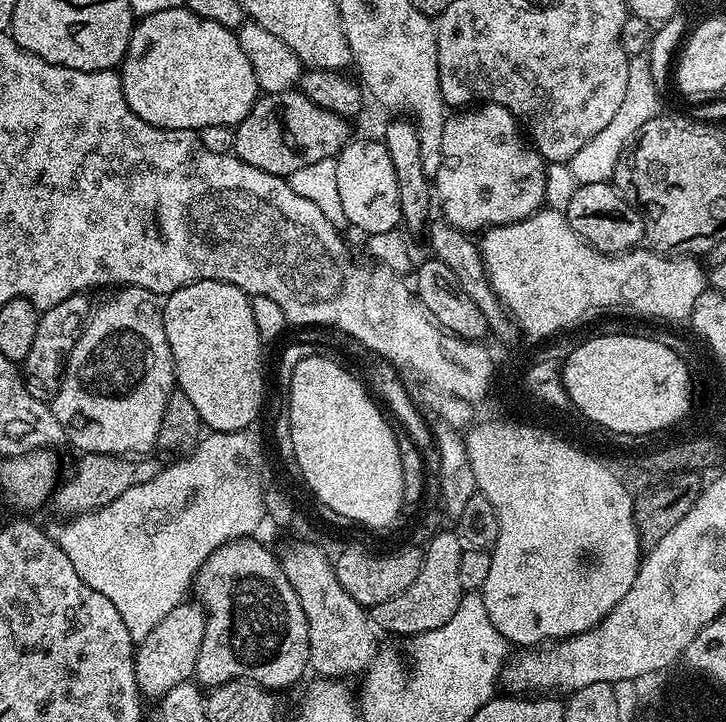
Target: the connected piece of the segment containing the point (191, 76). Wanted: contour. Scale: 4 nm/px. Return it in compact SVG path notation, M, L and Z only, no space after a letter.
M187 6L175 8L174 10L158 10L158 14L139 17L135 21L130 34L130 42L124 55L124 62L120 65L118 71L120 81L122 82L122 90L126 94L126 102L130 106L130 110L134 110L134 114L138 114L138 118L142 118L159 128L177 128L178 130L199 130L206 126L226 126L227 128L232 128L240 124L242 118L246 118L246 114L250 114L250 110L254 106L258 95L254 70L250 67L250 61L246 59L246 54L242 54L242 46L238 46L236 32L226 26L222 26L218 22L207 20L198 14L194 14Z

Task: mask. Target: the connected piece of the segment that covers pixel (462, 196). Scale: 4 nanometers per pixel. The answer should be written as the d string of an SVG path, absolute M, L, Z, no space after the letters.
M481 104L449 115L442 130L442 162L434 177L434 196L440 200L443 219L461 232L480 234L498 224L518 222L545 207L546 161L522 135L510 110L497 104Z

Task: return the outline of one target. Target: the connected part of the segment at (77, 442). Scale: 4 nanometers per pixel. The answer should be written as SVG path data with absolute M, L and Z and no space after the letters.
M121 287L117 296L112 296L100 309L93 311L88 317L87 324L84 325L84 331L80 333L78 342L72 348L68 356L68 362L64 365L64 375L60 378L60 389L58 394L50 402L52 413L58 418L58 422L64 428L64 434L67 443L80 448L81 453L97 452L107 456L127 457L129 454L148 454L156 448L156 439L158 430L162 426L162 414L166 410L166 402L170 394L177 387L176 367L170 354L170 342L166 342L166 330L164 329L164 313L162 311L161 301L156 293L145 288Z

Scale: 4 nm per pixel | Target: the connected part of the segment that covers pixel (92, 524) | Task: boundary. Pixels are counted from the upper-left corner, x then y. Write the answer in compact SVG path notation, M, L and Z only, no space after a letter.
M243 428L233 432L209 431L193 452L172 462L169 468L168 465L161 467L160 472L154 474L154 478L150 478L150 482L142 482L142 486L133 486L132 489L126 490L126 494L118 494L118 498L114 498L114 502L110 502L98 510L85 512L82 516L73 516L60 522L64 524L57 526L56 532L54 531L54 539L56 545L66 554L66 558L70 558L74 570L78 570L78 578L82 578L82 582L86 582L86 586L90 586L90 590L98 590L98 594L110 598L111 604L118 609L122 622L126 622L126 630L130 630L130 638L133 642L139 642L146 638L146 634L150 634L150 630L154 630L154 626L158 626L158 622L162 622L162 618L166 618L166 614L170 614L174 610L174 606L185 603L187 596L184 595L187 592L189 595L198 570L206 562L206 558L210 558L210 554L214 554L214 550L218 550L231 540L251 537L255 533L252 531L260 523L265 523L264 494L265 489L260 488L260 436L256 430Z

